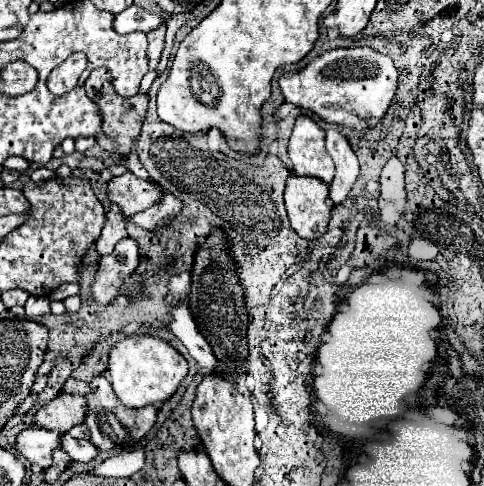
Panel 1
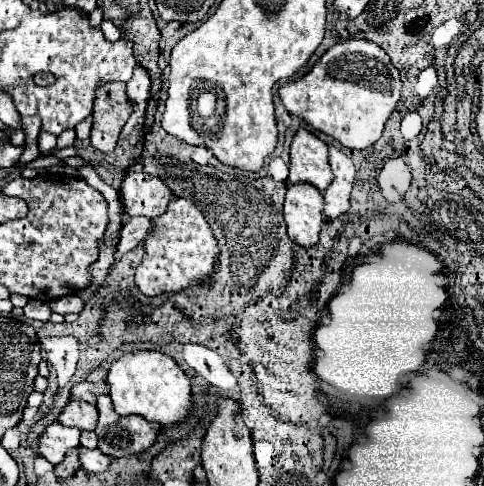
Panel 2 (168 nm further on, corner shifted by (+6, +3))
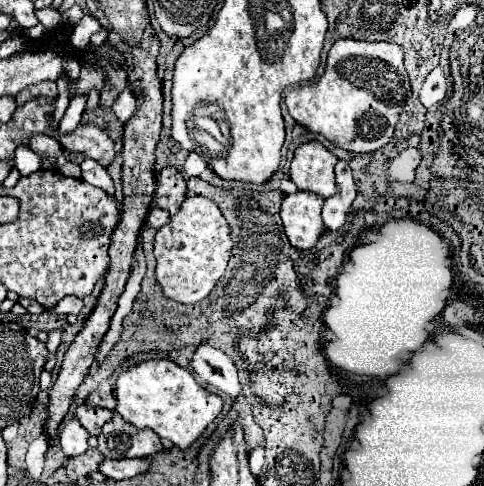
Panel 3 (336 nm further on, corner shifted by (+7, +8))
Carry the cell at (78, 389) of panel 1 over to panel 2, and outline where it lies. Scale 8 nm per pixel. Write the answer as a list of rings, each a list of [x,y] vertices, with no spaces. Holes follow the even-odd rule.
[[[80,381],[80,383],[72,385],[72,397],[88,401],[88,403],[94,403],[98,399],[98,395],[102,395],[104,391],[108,391],[108,387],[102,387],[102,385],[96,387],[94,383],[88,383],[88,381]]]

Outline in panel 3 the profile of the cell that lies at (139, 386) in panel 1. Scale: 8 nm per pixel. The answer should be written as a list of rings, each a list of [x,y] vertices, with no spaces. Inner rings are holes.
[[[149,360],[131,366],[119,374],[113,394],[119,402],[115,410],[123,420],[135,428],[151,428],[163,442],[171,442],[183,452],[189,450],[197,438],[201,438],[205,428],[223,408],[221,396],[199,386],[187,368],[181,368],[171,360]]]

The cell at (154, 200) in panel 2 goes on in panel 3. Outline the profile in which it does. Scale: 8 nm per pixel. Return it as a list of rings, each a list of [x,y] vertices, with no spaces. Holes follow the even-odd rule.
[[[167,166],[157,176],[157,190],[153,194],[153,204],[167,210],[169,214],[177,214],[181,202],[185,200],[187,186],[181,172],[175,166]]]

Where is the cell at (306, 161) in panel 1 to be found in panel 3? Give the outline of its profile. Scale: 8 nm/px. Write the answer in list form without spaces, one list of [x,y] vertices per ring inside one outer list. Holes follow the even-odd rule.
[[[313,140],[301,144],[295,150],[289,174],[295,186],[303,192],[313,192],[321,198],[331,198],[335,190],[335,168],[337,158],[321,142]]]

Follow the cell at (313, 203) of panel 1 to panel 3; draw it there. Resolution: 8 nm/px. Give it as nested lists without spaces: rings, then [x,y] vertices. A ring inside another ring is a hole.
[[[311,192],[287,194],[281,204],[281,220],[285,234],[293,248],[309,250],[317,244],[319,236],[325,232],[321,220],[323,200]]]

